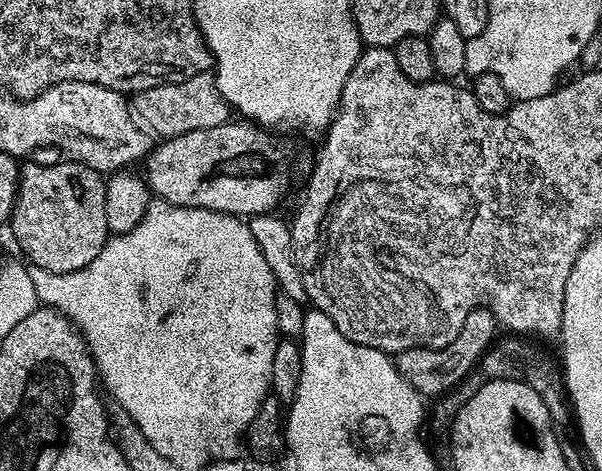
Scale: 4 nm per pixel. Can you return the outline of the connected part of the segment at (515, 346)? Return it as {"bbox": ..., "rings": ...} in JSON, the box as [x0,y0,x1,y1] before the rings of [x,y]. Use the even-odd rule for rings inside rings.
{"bbox":[434,339,573,423],"rings":[[[511,339],[515,341],[503,341],[492,344],[491,348],[484,353],[483,358],[479,360],[479,364],[475,366],[469,379],[455,386],[449,393],[443,394],[434,402],[436,417],[450,423],[454,421],[459,414],[461,406],[467,402],[473,394],[481,387],[485,387],[485,383],[490,381],[520,381],[529,387],[533,387],[533,391],[537,391],[537,395],[541,395],[541,399],[545,403],[545,407],[549,411],[552,422],[559,423],[562,417],[571,417],[573,413],[572,406],[569,404],[569,394],[565,388],[564,378],[555,370],[555,365],[542,353],[539,349],[534,349],[530,345],[532,342],[527,339]]]}

